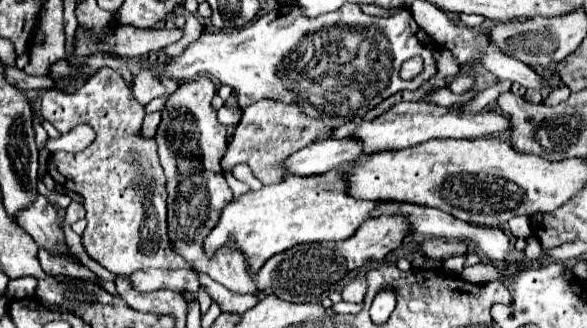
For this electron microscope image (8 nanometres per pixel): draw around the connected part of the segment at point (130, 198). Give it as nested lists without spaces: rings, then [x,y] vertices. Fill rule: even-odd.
[[[102,68],[92,74],[80,90],[74,94],[64,94],[58,90],[46,90],[42,98],[42,118],[48,120],[58,132],[68,132],[78,124],[88,124],[96,132],[94,142],[82,152],[54,152],[48,160],[50,176],[62,184],[66,190],[80,194],[86,200],[87,222],[82,234],[82,242],[86,252],[98,260],[112,274],[130,276],[136,270],[148,268],[190,268],[184,264],[184,258],[178,258],[168,242],[166,234],[166,188],[164,188],[164,172],[160,170],[156,158],[156,142],[138,136],[140,122],[144,118],[144,106],[140,106],[132,96],[128,84],[122,76],[112,68]]]

